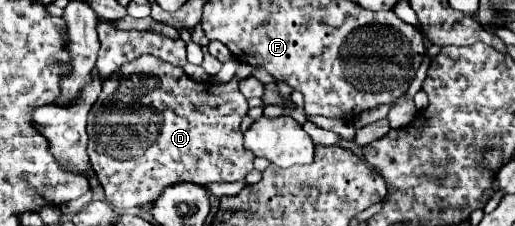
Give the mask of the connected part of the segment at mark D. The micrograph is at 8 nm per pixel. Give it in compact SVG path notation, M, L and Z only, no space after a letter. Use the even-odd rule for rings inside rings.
M143 55L137 61L125 63L103 83L103 91L87 117L87 153L95 175L105 191L105 199L115 209L129 209L155 201L161 191L179 181L211 185L217 181L241 181L253 171L251 151L243 147L239 125L247 113L247 99L239 93L237 81L229 83L197 83L189 79L181 67L161 61L153 55Z

